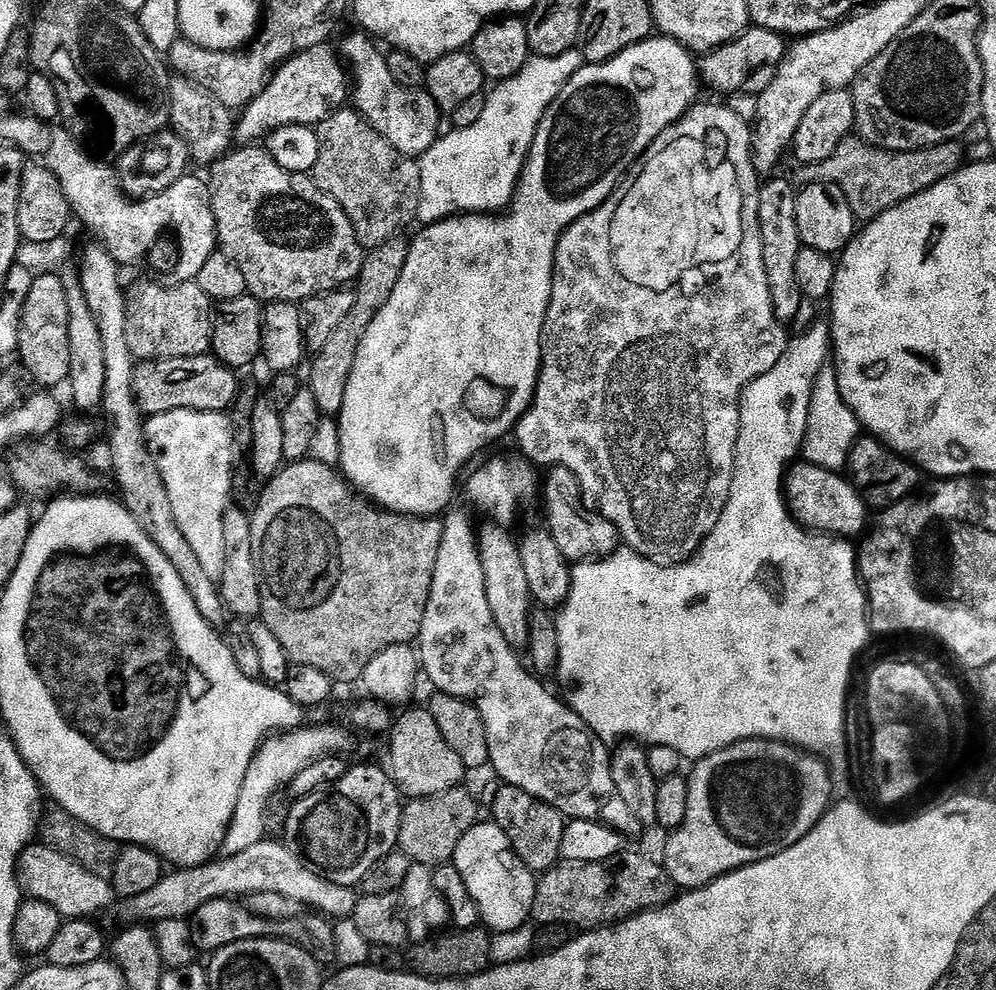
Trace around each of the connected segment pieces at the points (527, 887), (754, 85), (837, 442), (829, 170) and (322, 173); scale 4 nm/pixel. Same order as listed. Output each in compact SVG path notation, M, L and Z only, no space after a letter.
M475 824L458 843L454 863L462 874L470 894L478 902L483 923L493 933L518 930L532 920L537 877L532 869L522 862L506 830L502 830L499 824Z
M749 26L742 35L723 44L721 48L709 51L702 60L702 76L705 81L712 80L712 84L720 92L740 92L745 88L748 92L759 94L774 82L780 72L780 65L790 52L790 44L785 37L770 28Z
M834 364L825 365L816 379L815 390L812 391L807 438L802 449L803 459L832 471L845 469L848 454L859 439L861 428L859 416L848 405L841 392L839 368Z
M856 139L844 140L842 146L838 146L838 150L834 150L834 154L821 164L809 164L799 170L804 184L816 184L820 180L837 184L848 195L860 222L874 220L886 210L906 202L906 198L922 194L922 190L957 172L966 160L963 143L960 142L919 148L917 152L889 152L886 148L876 147L875 143L863 144Z
M348 106L328 117L319 132L324 141L318 144L320 157L314 179L352 219L360 245L371 250L403 233L400 231L411 220L415 221L420 211L422 178L419 163L413 157L403 156L359 111Z

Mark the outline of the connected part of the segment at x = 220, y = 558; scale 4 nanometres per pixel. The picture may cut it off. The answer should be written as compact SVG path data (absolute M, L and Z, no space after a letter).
M198 408L164 410L159 414L150 420L150 447L158 457L160 471L170 477L170 498L182 513L184 533L202 562L202 570L211 580L220 582L228 561L224 520L233 503L232 479L236 476L236 436L232 424L224 412L203 412Z

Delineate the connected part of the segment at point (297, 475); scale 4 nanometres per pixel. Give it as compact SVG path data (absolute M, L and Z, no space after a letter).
M305 458L281 467L280 471L265 483L268 485L256 504L256 512L251 513L252 534L258 541L258 559L262 565L262 580L266 585L266 616L292 662L305 668L322 670L336 682L359 681L366 666L370 666L370 658L395 644L412 644L419 637L422 618L426 618L426 606L430 602L434 568L438 562L438 548L442 546L444 520L389 510L383 506L375 508L370 501L363 500L330 465L316 459Z

